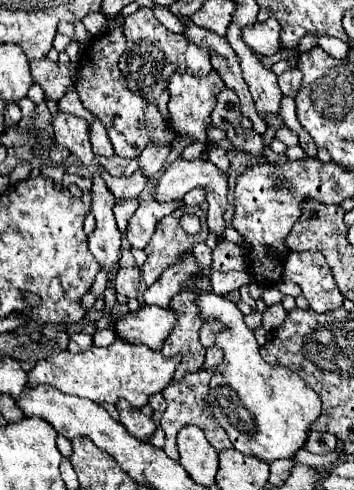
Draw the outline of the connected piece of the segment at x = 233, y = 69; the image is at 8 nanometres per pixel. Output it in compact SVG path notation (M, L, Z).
M180 20L184 28L184 36L192 40L194 44L200 44L200 48L208 50L212 66L216 72L220 72L224 84L232 90L248 90L248 84L244 84L242 72L240 72L240 60L236 58L234 50L230 48L228 40L224 36L216 36L214 32L208 32L188 20Z

